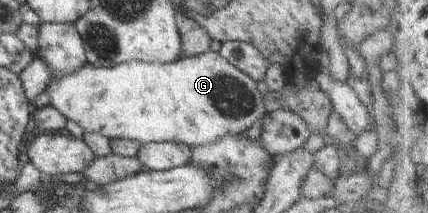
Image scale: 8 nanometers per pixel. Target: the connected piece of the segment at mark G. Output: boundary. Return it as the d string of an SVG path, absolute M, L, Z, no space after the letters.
M212 50L195 56L184 56L175 62L167 64L151 64L148 62L124 62L114 67L94 67L92 64L86 64L76 73L66 74L63 76L52 75L47 89L50 96L50 105L54 106L67 120L76 121L84 130L92 130L105 135L108 139L120 138L127 140L136 140L141 144L148 142L174 142L189 145L192 148L196 146L205 146L206 144L216 143L219 139L225 138L227 135L240 135L246 129L250 129L258 119L268 114L265 103L262 101L262 95L258 91L257 83L245 73L242 73L237 67L234 67L227 59L224 59L219 52Z

